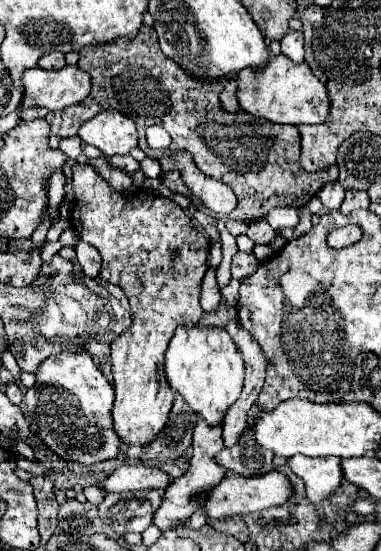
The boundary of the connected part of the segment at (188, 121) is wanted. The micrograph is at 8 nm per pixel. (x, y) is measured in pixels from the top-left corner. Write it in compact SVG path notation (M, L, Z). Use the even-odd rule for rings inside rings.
M142 27L140 35L132 39L132 43L124 39L116 39L116 43L104 43L96 47L84 47L80 51L80 61L78 67L88 71L92 77L92 95L84 99L84 103L52 111L46 115L46 121L50 123L50 147L58 149L58 143L64 137L76 135L78 129L86 119L92 119L96 113L104 109L118 109L120 113L128 115L130 119L136 121L140 141L144 139L144 129L152 123L162 125L170 135L172 135L172 145L170 151L188 151L192 155L194 165L208 177L218 179L226 183L236 199L238 205L232 213L226 215L226 219L240 219L240 221L256 221L262 219L272 207L304 207L318 191L322 185L332 183L338 179L338 167L332 165L330 171L316 171L316 173L306 173L300 165L300 133L292 125L278 125L278 123L268 123L264 119L250 119L246 123L234 123L226 125L226 111L220 105L220 83L212 83L212 87L204 87L204 83L196 83L196 79L188 79L172 59L168 59L160 47L158 47L158 35L154 29Z

